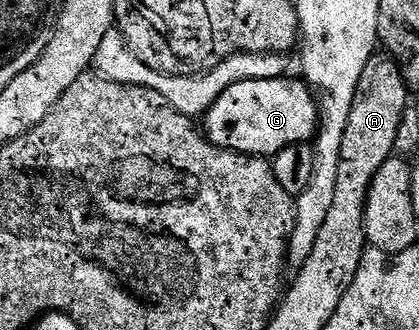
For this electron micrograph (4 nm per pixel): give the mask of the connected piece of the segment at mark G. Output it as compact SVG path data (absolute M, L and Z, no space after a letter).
M292 76L242 80L230 84L230 88L226 88L226 92L214 100L202 118L202 130L208 141L223 150L253 156L275 156L287 146L311 143L319 125L317 95L307 82L295 82Z

